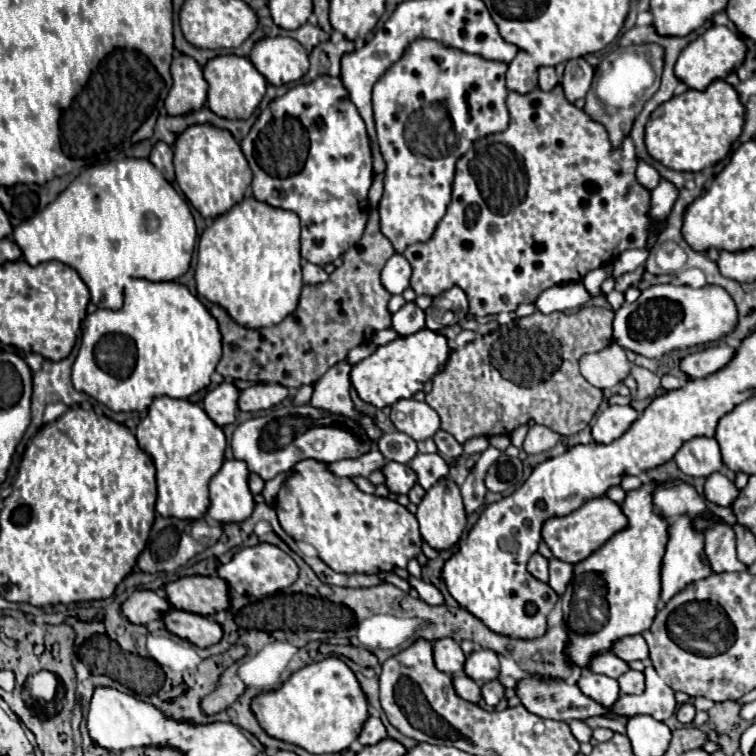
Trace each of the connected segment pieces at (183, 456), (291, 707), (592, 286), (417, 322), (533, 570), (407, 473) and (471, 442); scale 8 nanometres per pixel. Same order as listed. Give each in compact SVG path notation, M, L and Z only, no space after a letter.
M158 397L152 401L148 415L140 421L136 429L136 439L156 465L158 479L156 511L162 517L178 519L204 517L210 505L208 481L214 473L218 473L224 461L226 437L222 427L218 427L196 403L190 403L186 399Z
M326 657L292 673L278 691L256 695L252 699L252 713L274 739L322 755L340 753L350 747L368 717L368 701L350 667L338 657Z
M608 265L608 267L600 267L600 269L590 271L590 273L582 279L582 283L584 283L584 287L590 291L590 295L594 295L594 297L602 297L602 293L600 293L598 289L600 289L602 281L610 275L610 271L612 271L612 265Z
M406 303L398 313L392 315L392 327L400 335L412 335L424 329L424 311L416 303Z
M534 553L528 561L528 573L538 581L548 583L548 559L544 559L540 553Z
M386 461L386 465L382 467L382 473L386 477L386 487L394 495L400 495L400 493L406 495L410 487L416 483L414 471L408 465L402 465L396 461Z
M472 437L472 439L468 439L462 447L464 447L464 455L482 453L482 451L488 447L488 437Z

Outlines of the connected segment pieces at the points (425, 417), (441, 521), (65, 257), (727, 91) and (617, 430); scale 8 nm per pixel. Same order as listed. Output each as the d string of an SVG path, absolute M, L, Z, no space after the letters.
M400 399L392 405L390 419L398 431L410 435L414 441L428 439L440 429L440 417L426 401Z
M448 477L448 479L440 479L440 483L432 485L424 499L418 505L416 511L416 519L420 525L420 535L422 539L436 551L440 549L448 549L452 545L458 543L464 527L466 527L466 513L464 513L464 505L462 505L462 495L458 485Z
M126 157L122 161L94 165L80 173L48 207L38 211L32 219L20 223L20 227L14 229L12 239L22 249L26 263L38 265L44 261L60 261L70 265L88 285L96 307L120 309L124 291L122 281L126 277L174 281L188 271L196 243L196 225L188 203L148 159Z
M718 79L712 81L704 91L688 89L682 95L662 103L648 119L646 125L646 149L648 153L676 171L702 171L722 161L732 143L740 137L744 127L746 107L742 105L736 89Z
M610 405L598 415L596 423L592 425L592 439L600 445L608 445L624 435L628 427L636 421L636 417L638 411L632 405Z

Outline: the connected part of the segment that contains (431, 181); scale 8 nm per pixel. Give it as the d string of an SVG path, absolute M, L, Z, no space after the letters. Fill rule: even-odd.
M414 39L404 55L374 85L374 119L380 151L386 161L384 195L378 205L380 227L396 253L402 253L410 243L430 239L434 233L450 203L458 157L462 157L476 139L508 127L506 69L508 65L502 61L490 61L480 55L446 47L434 39ZM436 99L448 103L448 115L452 115L452 127L456 127L456 135L460 135L460 147L456 147L448 159L420 159L420 155L412 155L412 151L404 147L404 119L408 119L416 107L436 103Z

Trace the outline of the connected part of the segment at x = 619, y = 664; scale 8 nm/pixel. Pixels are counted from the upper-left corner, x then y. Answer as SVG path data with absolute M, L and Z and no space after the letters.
M606 651L606 653L600 653L600 655L594 655L586 667L588 671L592 673L604 673L608 677L618 677L622 673L628 671L628 663L624 663L622 659L618 659L612 651Z

